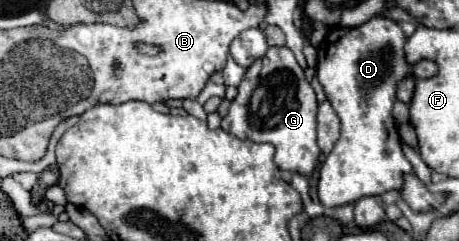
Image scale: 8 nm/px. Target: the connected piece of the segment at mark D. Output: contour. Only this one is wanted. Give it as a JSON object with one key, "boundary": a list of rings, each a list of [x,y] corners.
{"boundary":[[[372,17],[354,29],[332,29],[318,47],[318,79],[342,121],[342,133],[334,149],[320,167],[318,197],[326,207],[356,203],[368,195],[382,195],[402,187],[402,175],[412,173],[412,165],[402,153],[398,127],[392,119],[396,85],[408,75],[426,79],[436,75],[432,61],[410,67],[404,59],[406,37],[388,17]]]}

